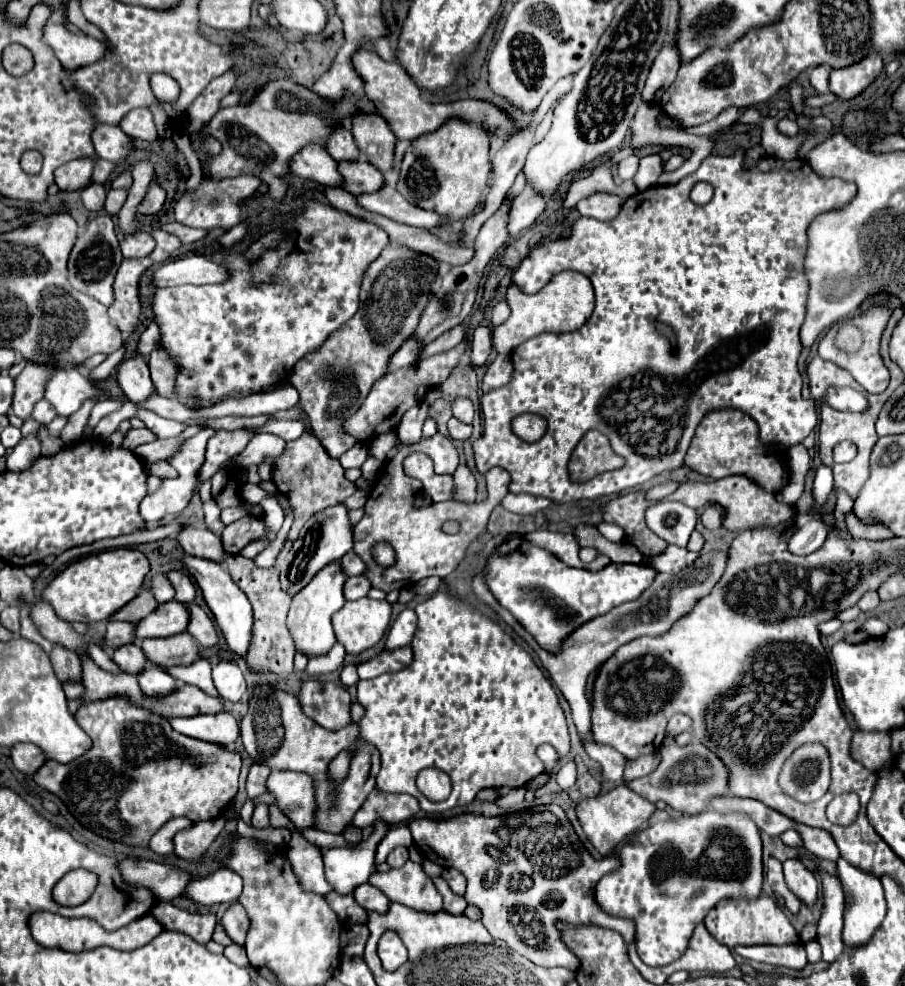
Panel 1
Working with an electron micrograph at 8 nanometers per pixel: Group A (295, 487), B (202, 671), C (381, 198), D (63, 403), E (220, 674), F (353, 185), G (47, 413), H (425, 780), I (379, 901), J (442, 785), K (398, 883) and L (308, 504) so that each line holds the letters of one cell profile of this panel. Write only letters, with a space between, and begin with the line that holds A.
A L
B
C
D
E
F
G
H J
I
K

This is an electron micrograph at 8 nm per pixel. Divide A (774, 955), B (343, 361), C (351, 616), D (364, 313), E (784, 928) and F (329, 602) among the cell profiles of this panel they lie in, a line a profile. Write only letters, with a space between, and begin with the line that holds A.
A
B D
C
E
F

